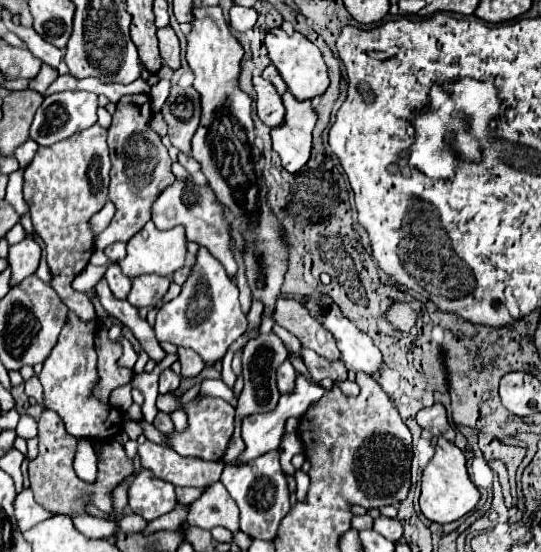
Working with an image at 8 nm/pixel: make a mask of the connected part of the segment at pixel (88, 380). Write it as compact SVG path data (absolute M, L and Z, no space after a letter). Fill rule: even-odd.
M68 314L68 322L60 332L56 346L52 348L48 360L44 362L42 372L38 374L44 386L44 406L48 410L56 410L66 424L66 430L76 438L88 440L106 440L122 430L122 414L96 400L90 392L98 380L96 374L96 350L94 350L94 334L96 334L96 320L82 322L76 314Z

